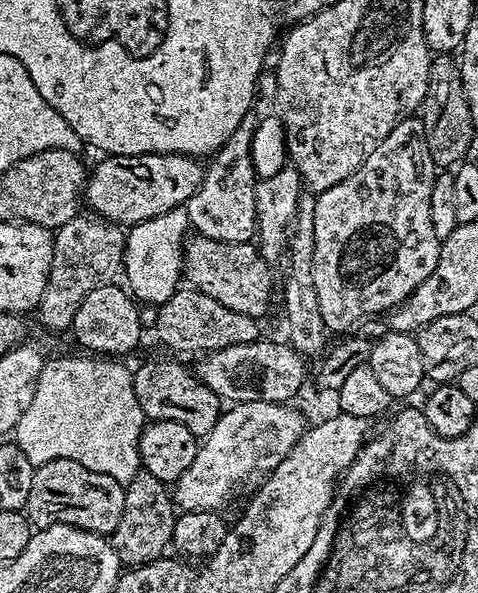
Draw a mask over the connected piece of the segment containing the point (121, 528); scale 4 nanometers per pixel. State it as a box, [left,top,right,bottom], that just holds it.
[110,471,177,566]

